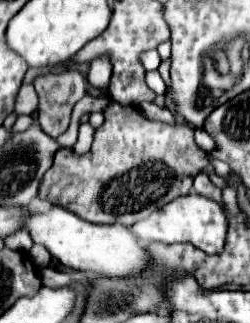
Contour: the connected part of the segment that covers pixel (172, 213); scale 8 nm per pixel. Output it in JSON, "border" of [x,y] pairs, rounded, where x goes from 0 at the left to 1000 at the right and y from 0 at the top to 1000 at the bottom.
{"border":[[[760,594],[744,607],[720,607],[640,644],[632,656],[608,656],[600,675],[544,687],[536,724],[568,743],[592,749],[760,749],[768,762],[816,774],[824,786],[872,786],[896,768],[896,737],[904,737],[904,675],[872,625],[832,619],[816,607],[792,607],[784,594]]]}

